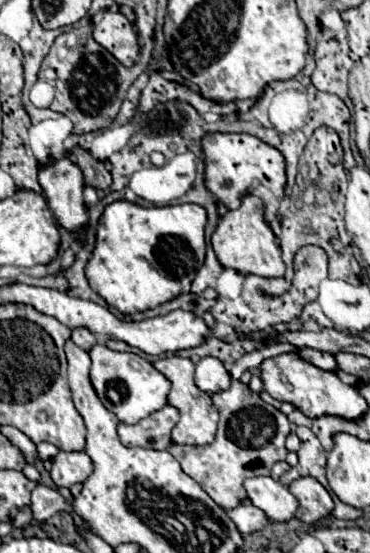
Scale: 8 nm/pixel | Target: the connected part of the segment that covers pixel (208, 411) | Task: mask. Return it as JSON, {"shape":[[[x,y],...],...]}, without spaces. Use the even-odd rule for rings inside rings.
{"shape":[[[171,356],[171,358],[161,358],[161,360],[153,362],[153,366],[171,382],[171,392],[167,396],[167,404],[177,408],[179,414],[181,414],[177,426],[171,432],[173,444],[187,444],[187,446],[207,446],[207,444],[211,444],[213,438],[215,438],[215,432],[217,432],[219,414],[217,414],[217,408],[211,402],[211,396],[195,386],[195,382],[193,382],[193,370],[195,370],[193,362],[189,358]]]}

